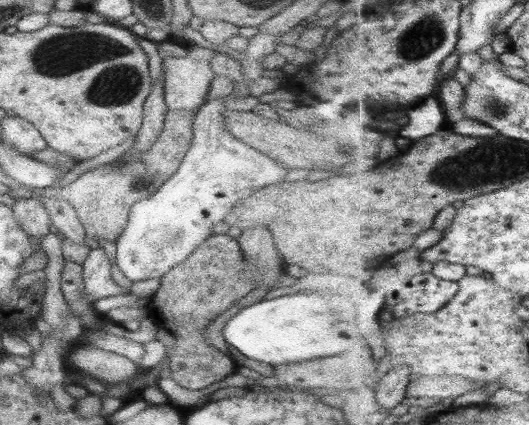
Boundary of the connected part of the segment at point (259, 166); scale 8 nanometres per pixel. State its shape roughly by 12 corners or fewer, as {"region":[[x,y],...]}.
{"region":[[194,116],[180,168],[129,210],[116,266],[162,279],[288,169]]}

